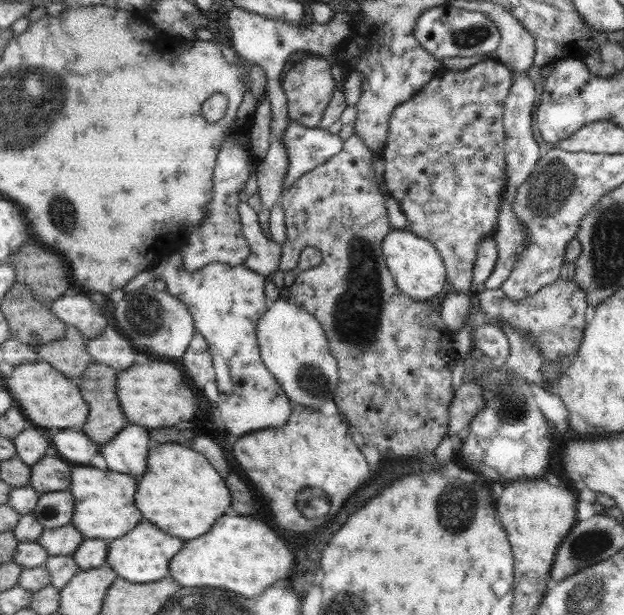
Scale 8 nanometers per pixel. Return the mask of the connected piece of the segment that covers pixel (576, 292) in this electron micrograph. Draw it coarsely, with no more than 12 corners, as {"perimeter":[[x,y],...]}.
{"perimeter":[[559,277],[517,302],[484,289],[480,308],[534,338],[544,362],[579,350],[588,302]]}

